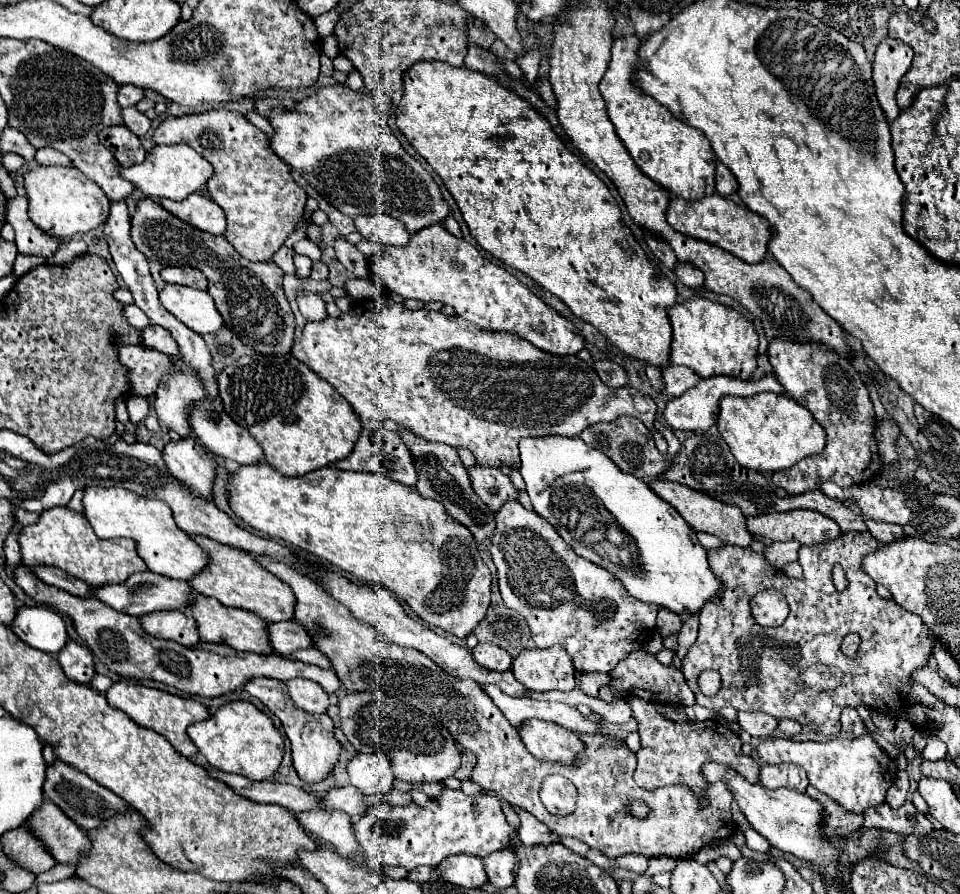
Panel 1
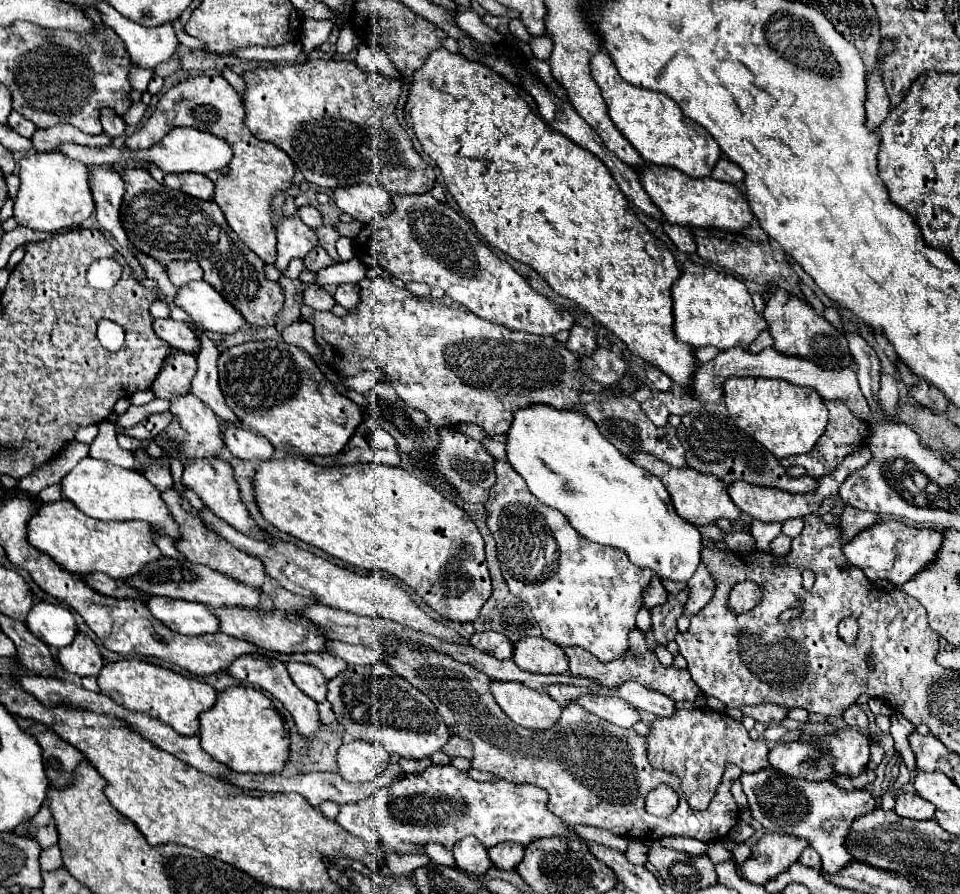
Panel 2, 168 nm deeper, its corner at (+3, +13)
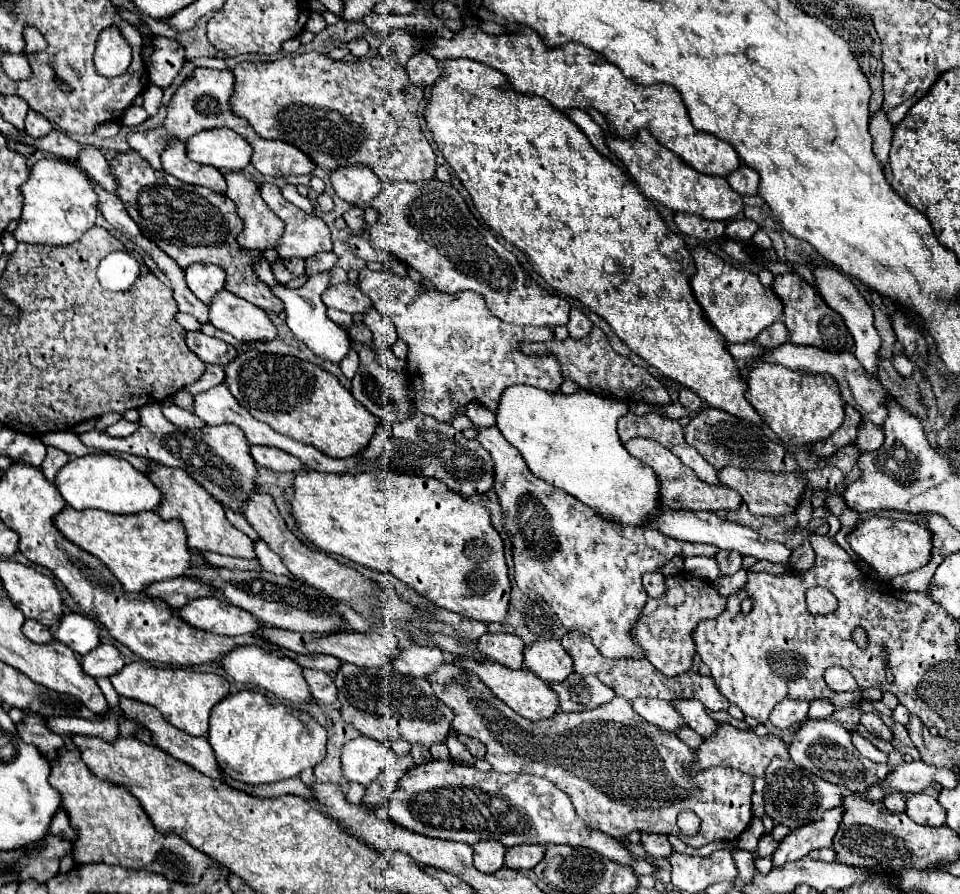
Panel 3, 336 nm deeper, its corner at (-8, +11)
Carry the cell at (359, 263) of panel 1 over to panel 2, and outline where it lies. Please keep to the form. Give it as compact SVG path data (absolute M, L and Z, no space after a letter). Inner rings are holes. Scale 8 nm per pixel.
M303 206L303 208L299 208L299 216L301 216L301 220L303 220L309 228L319 228L319 224L321 224L319 218L323 218L321 212L315 210L313 206Z

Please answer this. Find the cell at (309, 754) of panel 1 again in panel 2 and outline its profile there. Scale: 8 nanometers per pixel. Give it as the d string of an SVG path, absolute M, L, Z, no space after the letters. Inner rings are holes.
M241 656L229 666L229 674L241 682L247 682L247 684L253 684L253 686L259 686L259 688L271 692L289 710L289 714L293 716L295 726L303 738L311 740L317 734L317 730L321 726L317 702L313 702L313 698L309 698L307 694L301 694L301 690L297 690L297 686L293 686L293 680L289 678L283 662L279 662L275 658L263 658L263 656Z

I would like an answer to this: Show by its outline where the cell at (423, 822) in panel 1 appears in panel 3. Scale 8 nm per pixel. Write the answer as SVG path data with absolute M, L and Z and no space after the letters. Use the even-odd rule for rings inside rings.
M428 760L414 766L398 780L396 790L388 798L388 812L396 824L432 838L456 840L466 844L476 844L480 840L498 840L508 848L518 844L568 844L596 850L598 854L622 866L632 864L632 854L616 838L586 828L586 824L582 824L582 820L576 816L570 798L548 778L532 774L500 774L494 770L480 772L474 766L462 766L454 760Z

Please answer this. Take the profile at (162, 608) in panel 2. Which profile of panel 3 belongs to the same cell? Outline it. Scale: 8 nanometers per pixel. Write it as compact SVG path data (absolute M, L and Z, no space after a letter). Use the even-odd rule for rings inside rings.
M218 596L196 598L188 602L184 608L180 608L180 616L196 628L224 636L258 632L262 628L262 624L250 612L240 610Z

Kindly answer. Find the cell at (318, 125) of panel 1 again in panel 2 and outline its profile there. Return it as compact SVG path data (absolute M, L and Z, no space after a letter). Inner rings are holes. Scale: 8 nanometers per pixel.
M307 60L297 66L255 70L243 74L247 92L243 94L249 130L265 142L279 146L301 170L307 182L321 188L345 188L359 182L381 184L389 194L425 194L435 186L433 168L417 154L405 128L401 128L395 106L401 82L379 74L361 72L355 62Z

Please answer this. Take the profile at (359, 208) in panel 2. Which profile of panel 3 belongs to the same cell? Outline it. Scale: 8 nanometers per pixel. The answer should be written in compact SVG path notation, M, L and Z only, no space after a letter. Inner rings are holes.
M348 164L348 168L336 168L336 172L328 174L336 194L360 208L370 206L370 202L382 192L382 180L370 168L366 168L366 164Z

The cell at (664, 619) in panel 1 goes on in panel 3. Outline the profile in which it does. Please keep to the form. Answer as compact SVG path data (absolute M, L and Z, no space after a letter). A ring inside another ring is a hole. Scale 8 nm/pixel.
M646 572L644 576L642 576L642 586L644 586L644 590L648 592L648 596L652 596L652 598L658 598L658 596L662 596L664 594L664 576L662 576L662 572Z

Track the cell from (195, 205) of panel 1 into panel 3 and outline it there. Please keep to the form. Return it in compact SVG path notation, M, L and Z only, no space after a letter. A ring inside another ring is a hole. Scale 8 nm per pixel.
M170 138L164 152L162 152L162 166L166 174L172 174L174 178L186 182L186 184L198 184L212 188L220 194L226 192L226 182L220 170L208 166L208 164L196 164L194 160L188 160L186 154L186 142L178 138Z

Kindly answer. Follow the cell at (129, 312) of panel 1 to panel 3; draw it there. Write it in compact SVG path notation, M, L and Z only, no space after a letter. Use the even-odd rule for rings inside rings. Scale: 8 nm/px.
M178 312L178 314L176 314L176 320L178 320L178 324L180 324L182 328L186 328L188 332L196 332L196 330L202 328L202 324L200 324L194 316L190 316L190 314L182 314L182 312Z

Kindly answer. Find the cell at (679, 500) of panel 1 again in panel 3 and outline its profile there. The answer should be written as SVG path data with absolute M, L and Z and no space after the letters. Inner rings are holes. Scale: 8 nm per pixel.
M632 438L628 442L624 442L624 448L638 460L642 460L644 464L648 464L658 482L660 482L660 504L666 508L674 508L674 510L708 510L708 512L716 512L716 510L736 510L742 502L742 498L738 496L738 492L730 490L728 486L710 486L704 484L688 466L684 466L680 462L680 458L676 458L668 448L656 444L656 440L650 438Z

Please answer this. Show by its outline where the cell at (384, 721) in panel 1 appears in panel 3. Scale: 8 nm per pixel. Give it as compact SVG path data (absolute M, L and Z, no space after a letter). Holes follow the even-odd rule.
M342 664L336 674L332 674L338 688L338 700L342 704L342 720L360 730L368 738L388 742L394 738L404 738L410 744L420 742L430 746L434 742L444 742L450 734L452 710L440 702L426 678L412 678L396 672L392 666L386 668L358 668L354 664Z

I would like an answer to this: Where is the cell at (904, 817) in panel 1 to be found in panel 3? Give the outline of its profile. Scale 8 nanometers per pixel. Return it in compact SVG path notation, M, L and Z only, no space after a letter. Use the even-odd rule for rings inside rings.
M912 794L908 796L906 814L924 826L942 826L944 824L944 808L938 804L934 796L928 794Z

